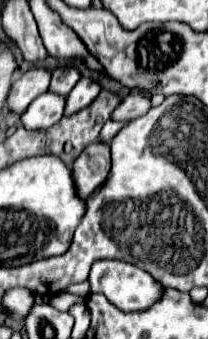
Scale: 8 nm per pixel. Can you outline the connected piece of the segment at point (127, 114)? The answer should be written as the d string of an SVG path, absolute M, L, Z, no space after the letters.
M128 94L118 108L112 112L112 120L118 122L130 122L142 114L146 114L150 110L150 98L146 98L144 94Z

